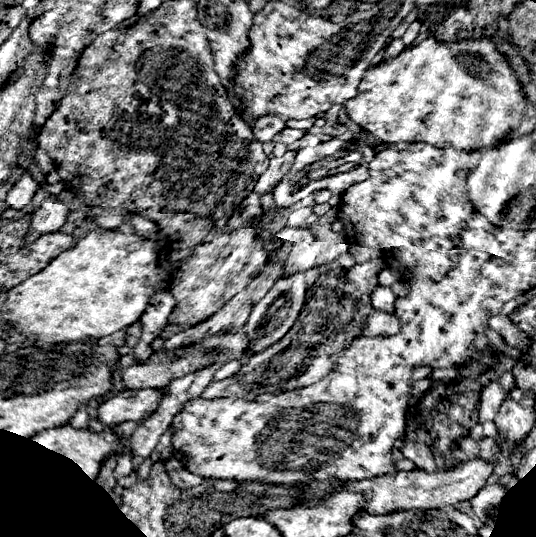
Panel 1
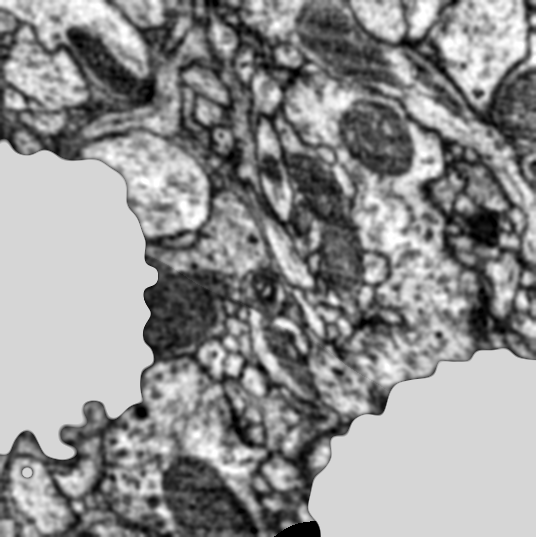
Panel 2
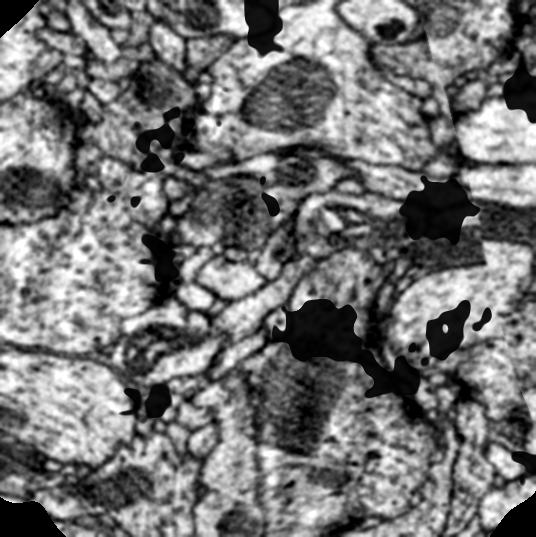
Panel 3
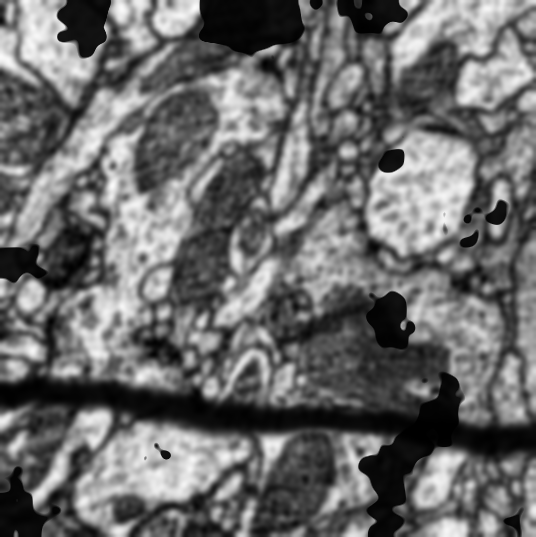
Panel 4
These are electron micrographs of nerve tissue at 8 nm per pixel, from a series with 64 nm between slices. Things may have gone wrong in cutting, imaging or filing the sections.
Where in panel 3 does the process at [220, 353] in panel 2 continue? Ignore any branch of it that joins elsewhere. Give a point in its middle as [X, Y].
[202, 442]

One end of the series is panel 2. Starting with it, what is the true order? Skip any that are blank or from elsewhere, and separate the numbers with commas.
2, 4, 1, 3

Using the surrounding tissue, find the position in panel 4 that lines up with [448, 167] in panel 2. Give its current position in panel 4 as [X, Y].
[100, 188]

